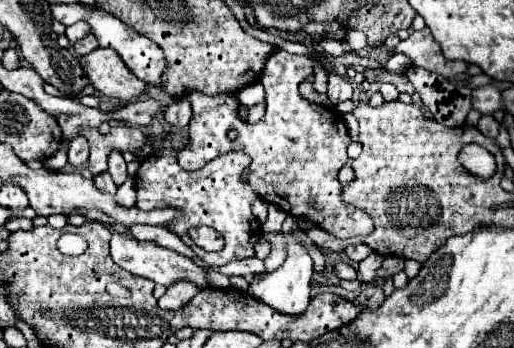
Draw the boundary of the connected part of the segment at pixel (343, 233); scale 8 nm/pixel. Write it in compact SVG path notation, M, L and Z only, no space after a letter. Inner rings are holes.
M274 50L270 60L266 60L266 68L262 74L262 82L266 88L266 114L262 120L248 124L240 118L238 112L238 98L234 96L206 96L202 92L186 92L186 100L192 104L192 120L190 120L190 142L178 152L178 162L184 170L196 170L208 164L208 160L214 160L216 156L230 152L230 150L242 150L248 156L252 156L250 164L250 180L248 184L258 192L262 200L268 204L280 206L286 214L292 214L296 218L308 218L314 224L318 224L322 230L336 238L350 238L350 236L368 236L368 232L374 230L374 222L366 212L354 206L346 206L342 202L342 184L338 182L340 168L348 162L346 148L350 144L346 120L342 114L338 114L334 108L326 108L320 104L312 104L304 100L298 92L298 84L314 74L314 64L308 56L294 56L286 50ZM308 200L316 200L316 208L308 206Z

